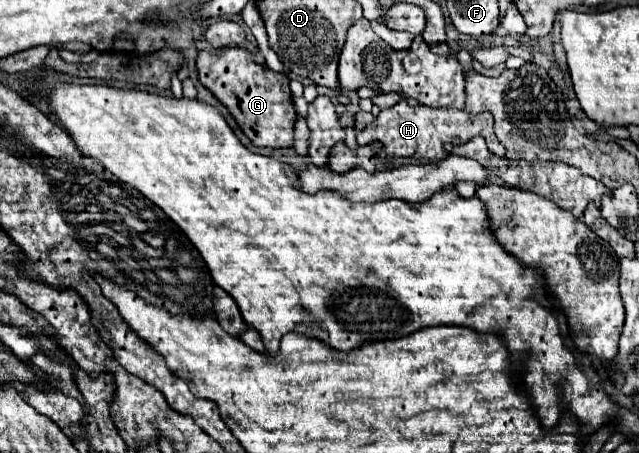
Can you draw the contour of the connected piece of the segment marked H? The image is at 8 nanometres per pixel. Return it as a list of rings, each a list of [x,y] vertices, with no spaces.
[[[400,100],[396,106],[380,110],[376,120],[358,132],[358,144],[366,146],[372,142],[382,142],[384,152],[388,156],[400,156],[400,158],[420,158],[420,160],[442,160],[444,144],[466,144],[474,136],[482,136],[488,144],[488,150],[496,156],[504,156],[504,146],[498,142],[494,134],[494,120],[490,112],[482,114],[470,114],[464,110],[450,110],[450,108],[428,108],[408,106],[406,100]]]

